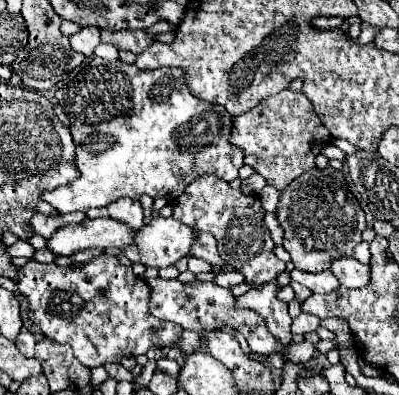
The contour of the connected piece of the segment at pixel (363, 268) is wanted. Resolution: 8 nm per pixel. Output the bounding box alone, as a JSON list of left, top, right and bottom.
[331,257,371,289]

